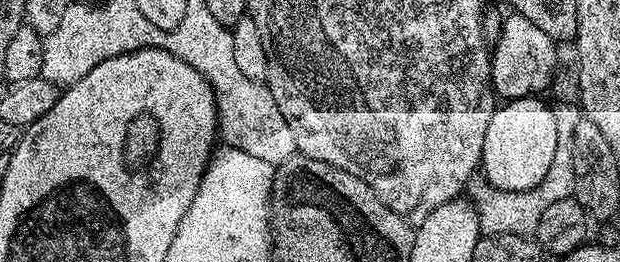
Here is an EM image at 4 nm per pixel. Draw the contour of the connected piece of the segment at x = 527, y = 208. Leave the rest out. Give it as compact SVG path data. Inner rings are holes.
M564 104L555 109L558 122L558 150L554 150L554 162L542 178L537 188L531 188L528 192L508 192L505 188L493 188L487 182L481 182L476 189L470 192L471 199L476 205L478 222L481 233L485 236L501 236L502 234L514 234L515 236L528 236L535 233L542 214L546 209L554 206L554 202L562 202L573 195L576 187L576 175L574 174L574 162L572 161L572 139L576 124L582 118L581 113L575 107Z

